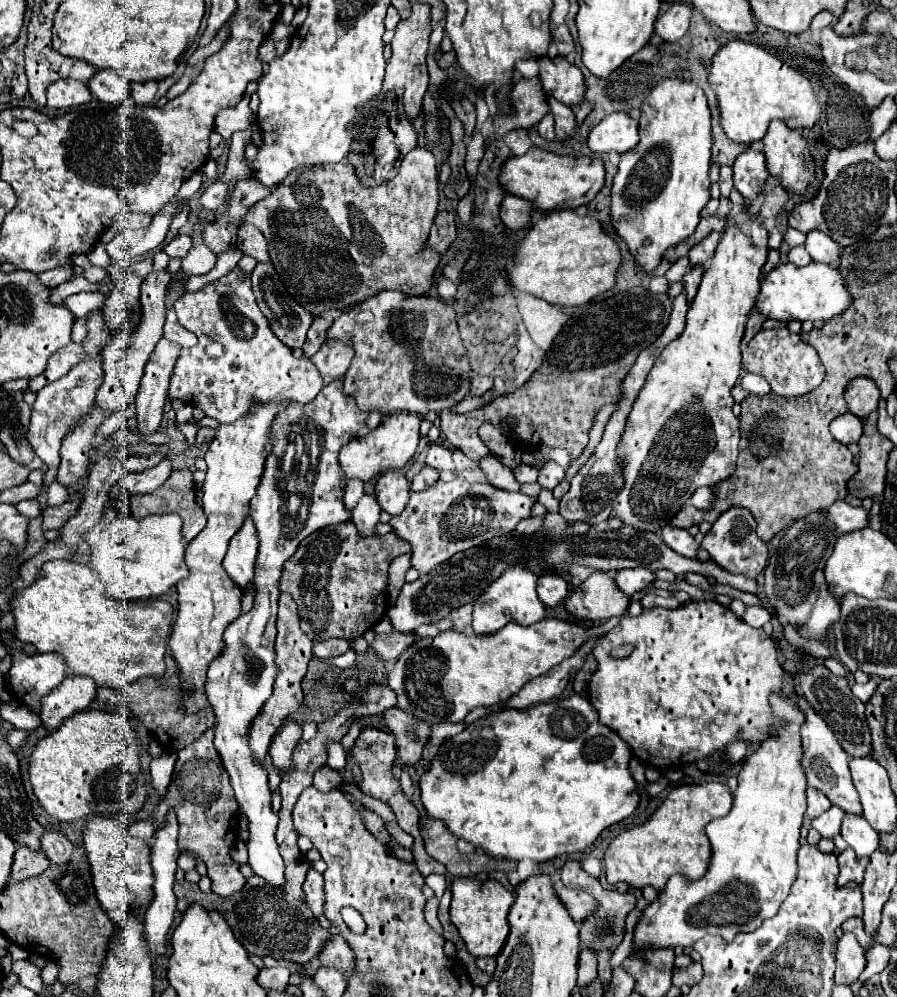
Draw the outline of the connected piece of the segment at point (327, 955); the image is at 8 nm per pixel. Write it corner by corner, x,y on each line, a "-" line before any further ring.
334,935
330,941
326,941
330,945
326,945
320,953
320,963
322,965
328,965
328,967
336,967
340,969
342,973
346,973
344,977
348,979
350,977
350,971
354,967
354,953
352,949
348,947
348,943
340,937
340,935

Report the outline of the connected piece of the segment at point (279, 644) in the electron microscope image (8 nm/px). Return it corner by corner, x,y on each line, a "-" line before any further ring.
280,593
278,599
278,619
276,619
276,667
278,667
278,675
274,681
274,691
270,695
270,699
264,703
262,711
258,713
258,717
254,719
248,737
250,737
250,747
256,753
256,759
264,759
268,753
268,745
274,737
274,733
284,725
284,721
296,713
302,707
302,677
306,675
306,667
308,661
312,659
312,639
300,629
298,623
298,611
296,611
296,603
292,601
292,597
288,597
286,593

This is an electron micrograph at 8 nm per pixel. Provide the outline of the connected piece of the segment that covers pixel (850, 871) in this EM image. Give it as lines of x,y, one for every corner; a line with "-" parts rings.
846,849
838,855
838,865
840,865
838,885
860,883
864,877
864,869
868,865
868,857
858,857
854,849

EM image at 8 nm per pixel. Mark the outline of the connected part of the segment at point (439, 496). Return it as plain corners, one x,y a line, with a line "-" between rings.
460,477
452,481
438,479
428,489
412,493
406,509
392,517
388,525
398,537
412,545
412,567
420,573
430,573
458,551
486,545
492,537
510,533
522,519
530,517
534,503
536,501
524,493
508,493
492,485
468,483

